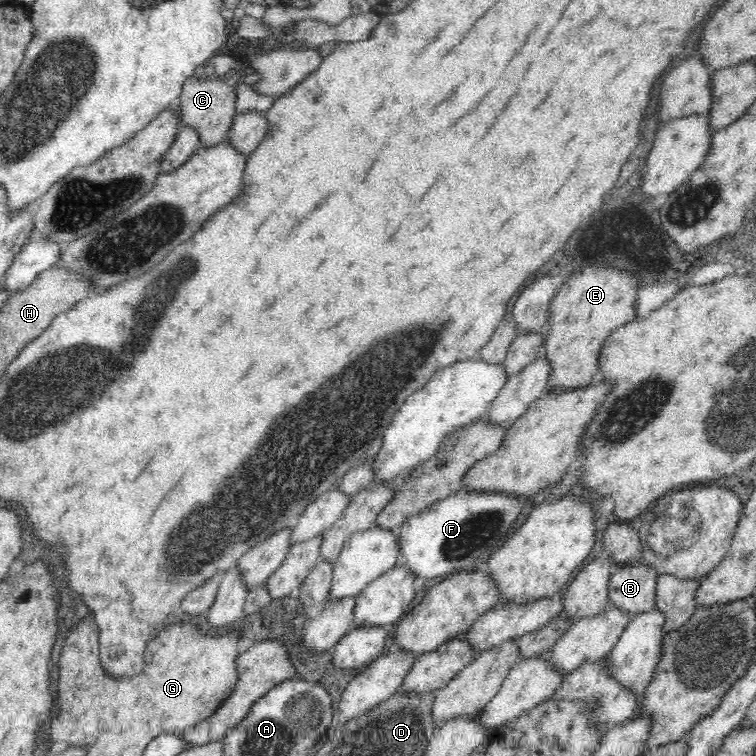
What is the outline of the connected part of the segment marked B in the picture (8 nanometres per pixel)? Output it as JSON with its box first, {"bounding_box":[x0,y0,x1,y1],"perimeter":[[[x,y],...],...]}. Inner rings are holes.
{"bounding_box":[605,562,657,617],"perimeter":[[[639,562],[634,566],[624,566],[612,572],[605,586],[609,607],[627,612],[625,616],[634,617],[655,610],[654,587],[657,575],[648,565]]]}

